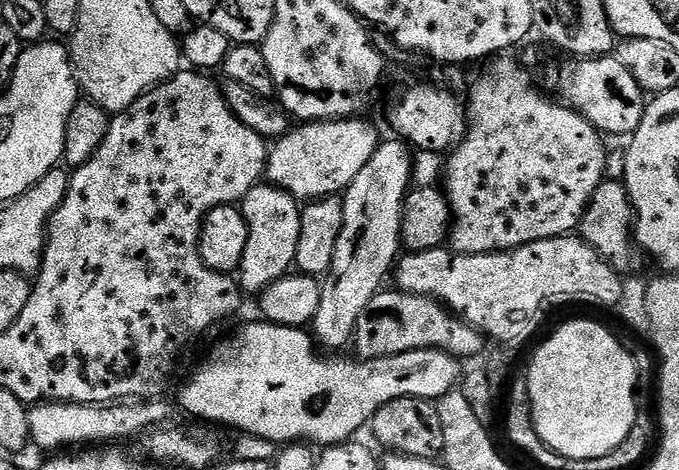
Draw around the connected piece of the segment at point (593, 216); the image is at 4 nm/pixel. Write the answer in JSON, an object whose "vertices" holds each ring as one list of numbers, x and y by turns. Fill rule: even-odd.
{"vertices":[[605,178,598,190,594,190,588,208,580,219,578,232,614,271,620,273,621,277,636,276,643,270,645,257,634,239,632,203,621,181]]}

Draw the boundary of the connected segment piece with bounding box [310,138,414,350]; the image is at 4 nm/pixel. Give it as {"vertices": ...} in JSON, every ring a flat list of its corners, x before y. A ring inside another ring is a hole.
{"vertices":[[399,138,391,139,385,139,374,150,374,154,370,154,370,162,362,166,354,182,350,182,350,186,342,193,344,201,342,234,338,234,338,246,334,246,334,262,322,284,322,298,318,302,318,314,312,319,310,325,317,345,324,350,344,350,347,344,349,347,353,343,358,318,362,318,362,310,366,310,366,306,370,306,372,299,385,287,384,279,387,276,389,279,402,252,400,227,404,213,404,200,412,184,414,156,405,141]]}

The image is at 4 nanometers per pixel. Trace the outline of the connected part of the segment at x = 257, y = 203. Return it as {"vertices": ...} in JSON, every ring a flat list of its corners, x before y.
{"vertices":[[261,182,244,195,242,211,248,223,246,254,238,269,238,283,245,293,259,294,293,271,300,237,301,205,295,196]]}

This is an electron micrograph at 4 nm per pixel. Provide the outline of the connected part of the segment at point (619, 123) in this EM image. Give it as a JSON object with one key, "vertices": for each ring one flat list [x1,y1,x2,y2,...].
{"vertices":[[615,54,593,56,579,62,568,62,560,68,556,76,555,95,567,107,581,112,605,137,631,137,638,130,649,101,642,86,634,79,634,74,622,66]]}

